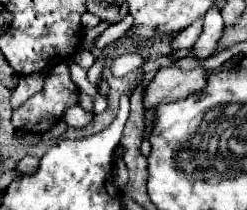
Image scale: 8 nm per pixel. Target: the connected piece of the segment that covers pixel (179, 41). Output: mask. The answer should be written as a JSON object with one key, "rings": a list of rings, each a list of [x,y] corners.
{"rings":[[[197,20],[189,30],[175,34],[173,40],[171,40],[171,48],[173,50],[183,50],[183,48],[189,50],[195,44],[195,40],[199,38],[199,34],[201,34],[201,20]]]}

